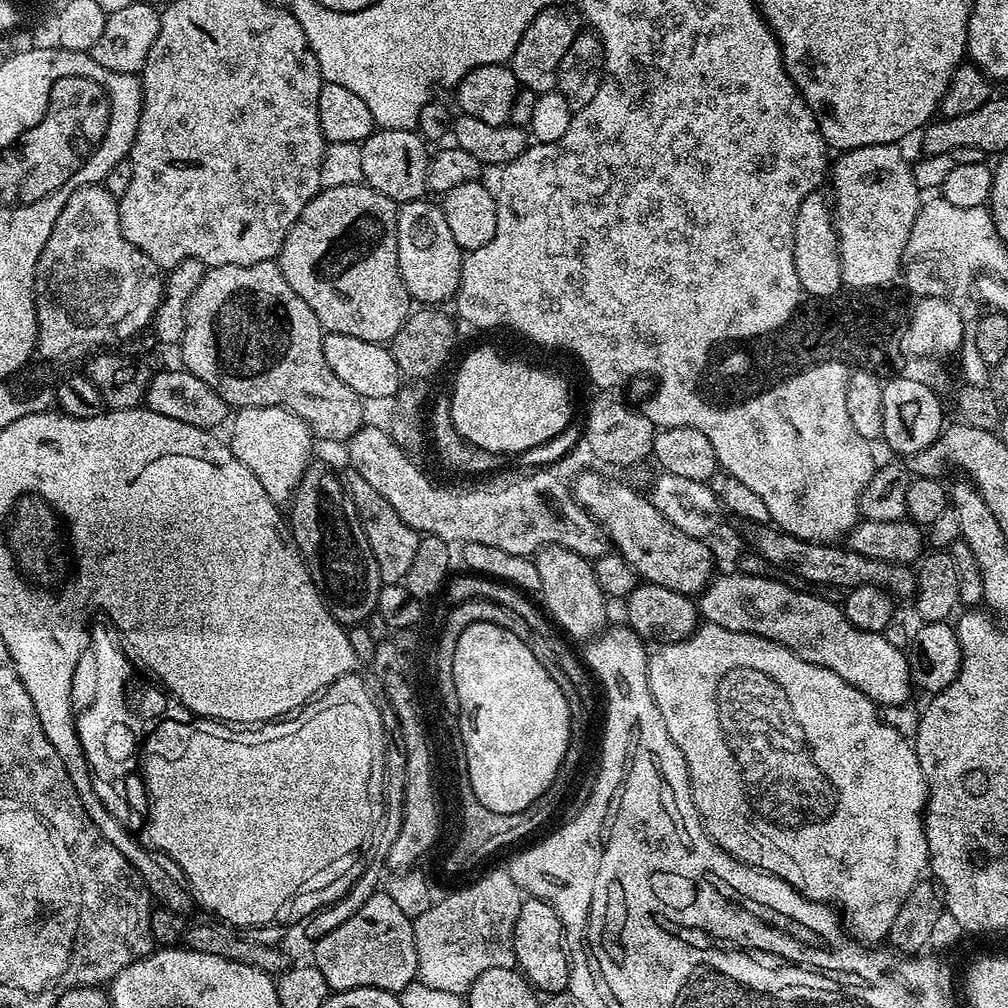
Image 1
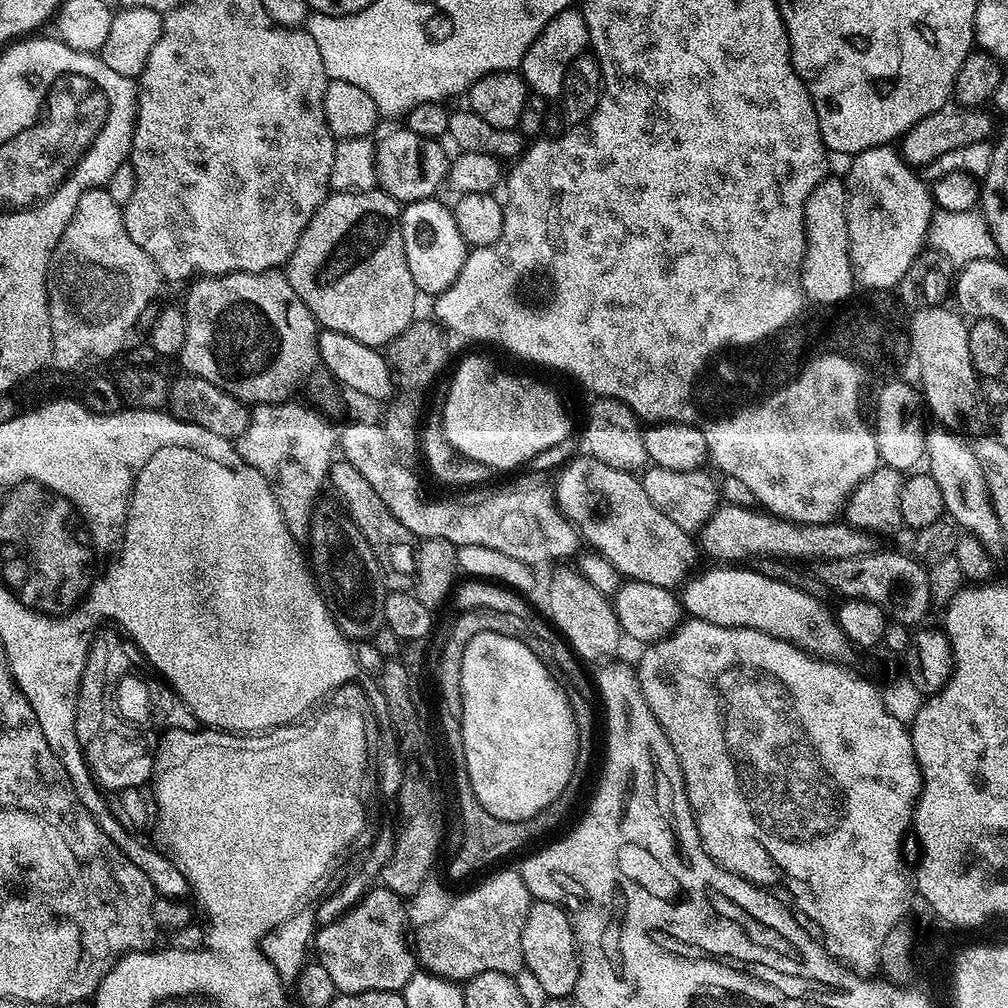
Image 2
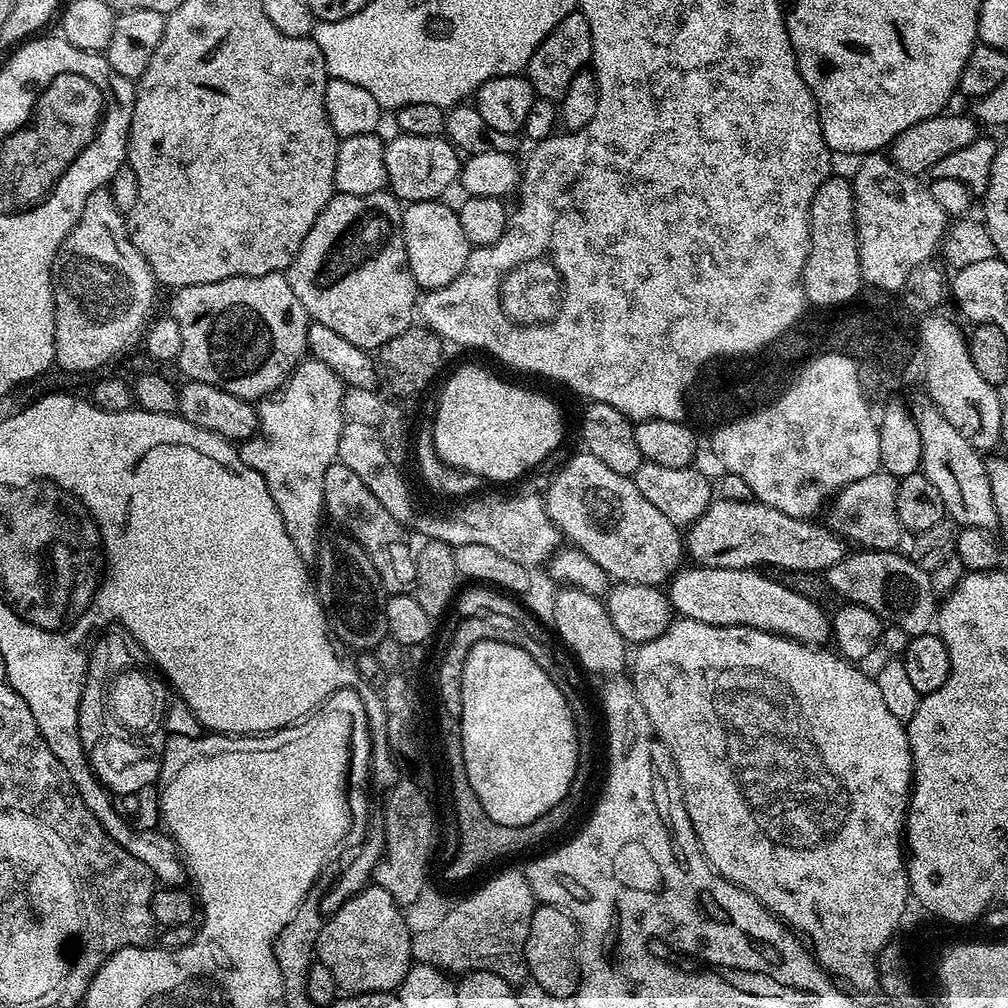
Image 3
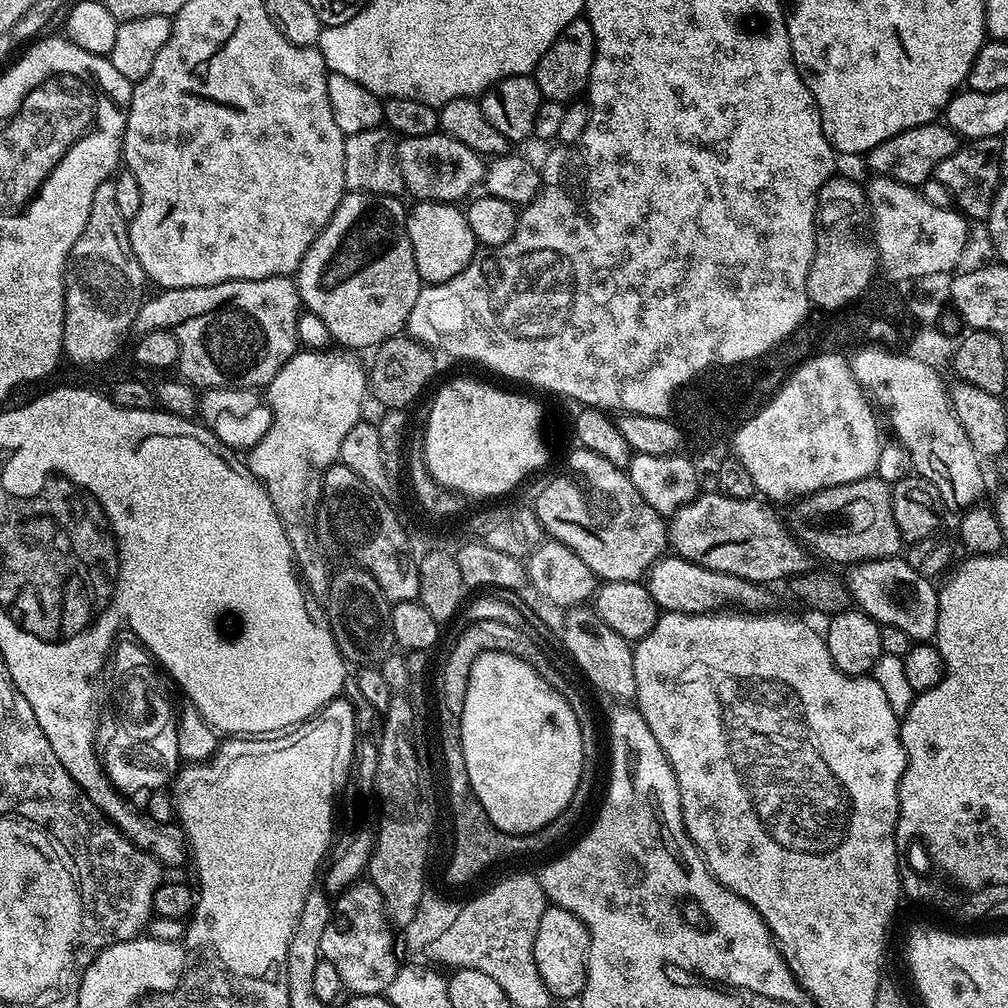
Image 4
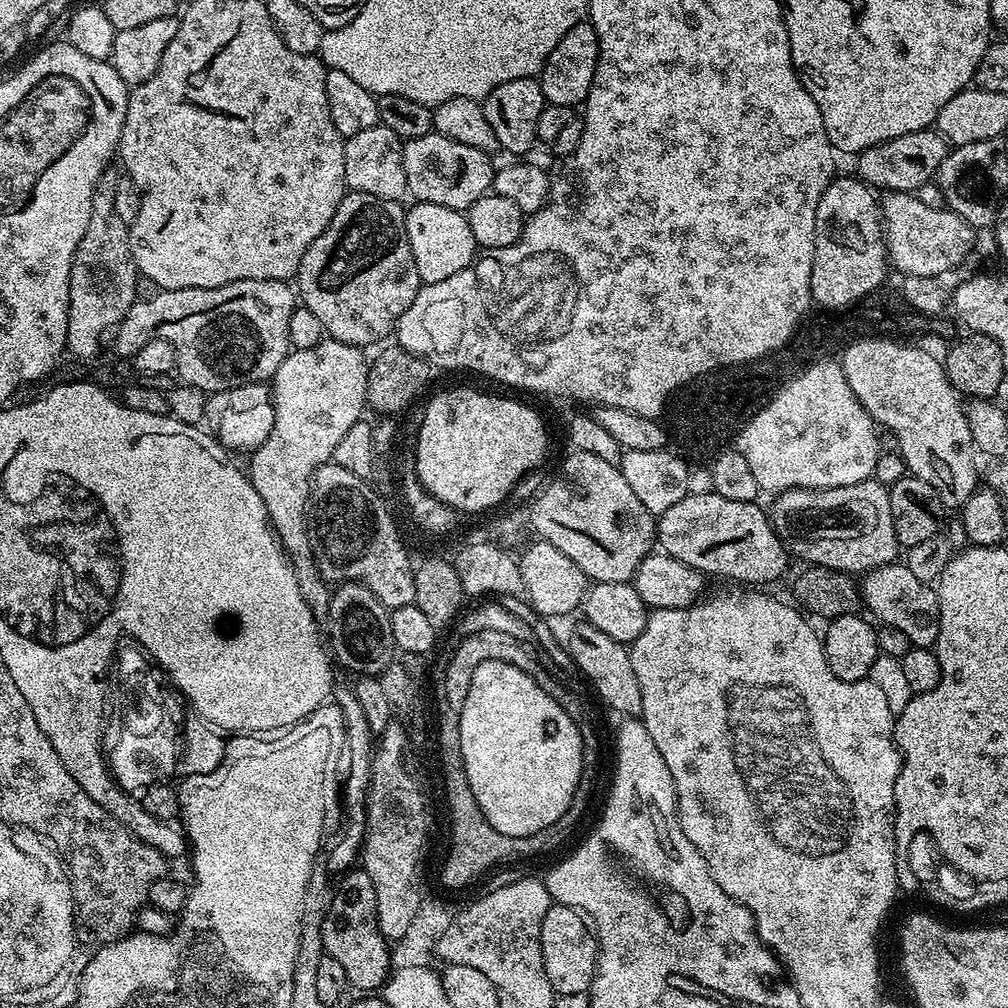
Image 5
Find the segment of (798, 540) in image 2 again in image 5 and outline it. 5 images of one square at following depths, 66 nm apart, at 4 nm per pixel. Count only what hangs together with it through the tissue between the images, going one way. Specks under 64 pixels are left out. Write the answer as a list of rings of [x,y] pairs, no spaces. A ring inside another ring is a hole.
[[[717,492],[691,493],[659,516],[656,526],[659,551],[665,556],[678,558],[678,562],[705,577],[725,576],[728,580],[737,580],[740,586],[764,586],[760,584],[778,579],[787,570],[790,553],[772,528],[769,513],[758,505],[756,502],[734,502],[730,498],[722,498],[722,494]]]

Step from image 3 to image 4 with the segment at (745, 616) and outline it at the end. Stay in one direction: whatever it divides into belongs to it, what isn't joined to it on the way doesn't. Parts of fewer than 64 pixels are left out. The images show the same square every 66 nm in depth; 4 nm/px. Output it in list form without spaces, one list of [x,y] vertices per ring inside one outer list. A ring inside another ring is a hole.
[[[675,554],[665,555],[652,565],[646,576],[646,587],[648,593],[656,599],[657,609],[664,612],[694,612],[697,614],[716,614],[727,609],[724,608],[727,604],[733,604],[736,607],[733,609],[736,610],[760,610],[763,609],[760,607],[767,602],[769,592],[767,587],[752,584],[749,580],[743,580],[730,574],[706,570],[702,566],[698,566],[689,560],[683,560],[681,556]]]

